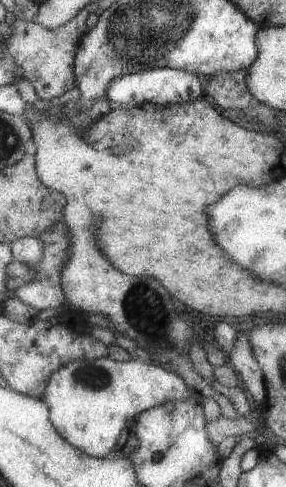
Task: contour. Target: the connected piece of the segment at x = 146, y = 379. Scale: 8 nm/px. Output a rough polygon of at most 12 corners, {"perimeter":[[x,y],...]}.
{"perimeter":[[138,353],[74,359],[45,392],[60,434],[110,456],[182,377]]}

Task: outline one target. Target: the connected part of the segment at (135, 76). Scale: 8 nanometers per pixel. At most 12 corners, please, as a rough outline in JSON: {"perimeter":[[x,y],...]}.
{"perimeter":[[158,67],[118,77],[107,98],[135,107],[204,96],[206,80]]}

